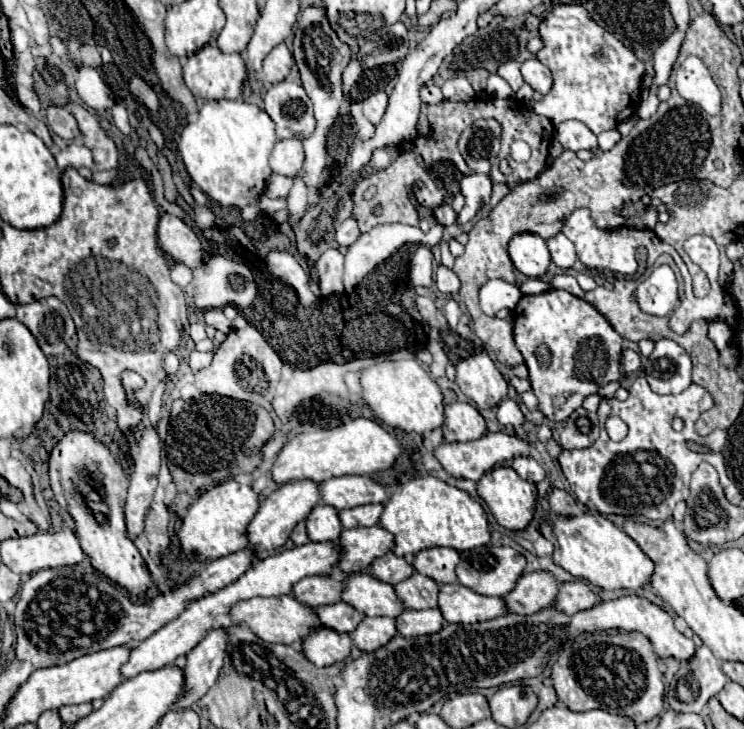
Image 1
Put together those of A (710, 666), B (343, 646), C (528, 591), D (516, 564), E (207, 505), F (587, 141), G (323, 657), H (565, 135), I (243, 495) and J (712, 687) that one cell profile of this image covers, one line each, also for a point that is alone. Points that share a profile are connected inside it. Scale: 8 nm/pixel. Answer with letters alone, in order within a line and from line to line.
A J
B G
C
D
E I
F H

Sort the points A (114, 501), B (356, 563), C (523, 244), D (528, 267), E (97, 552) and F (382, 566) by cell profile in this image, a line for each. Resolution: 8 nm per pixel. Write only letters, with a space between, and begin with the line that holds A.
A E
B
C D
F

